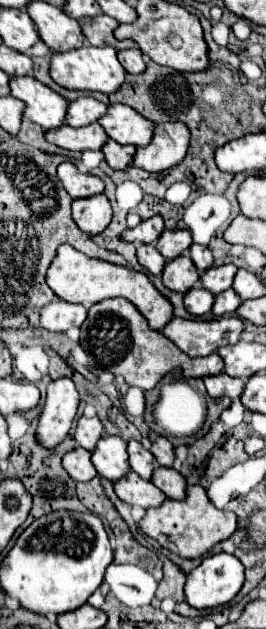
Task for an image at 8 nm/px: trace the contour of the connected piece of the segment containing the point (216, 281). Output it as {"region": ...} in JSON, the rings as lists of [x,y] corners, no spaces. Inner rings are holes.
{"region":[[[221,265],[221,267],[207,269],[205,275],[201,275],[201,281],[203,281],[205,289],[209,289],[211,293],[217,295],[217,293],[227,291],[233,285],[235,273],[237,273],[235,265]]]}

